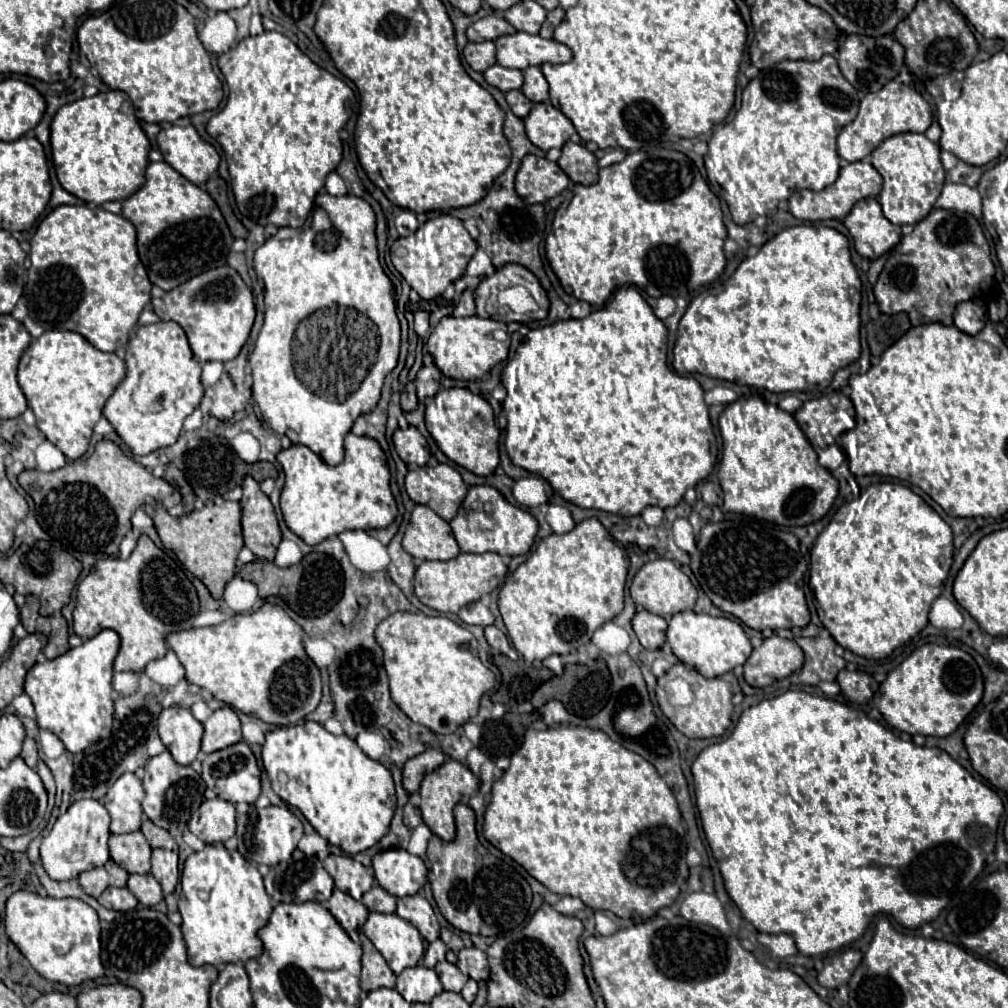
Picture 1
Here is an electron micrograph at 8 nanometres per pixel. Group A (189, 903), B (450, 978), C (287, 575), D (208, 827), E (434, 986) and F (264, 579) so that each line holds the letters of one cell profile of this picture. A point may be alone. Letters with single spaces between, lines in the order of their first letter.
A
B
C F
D
E

